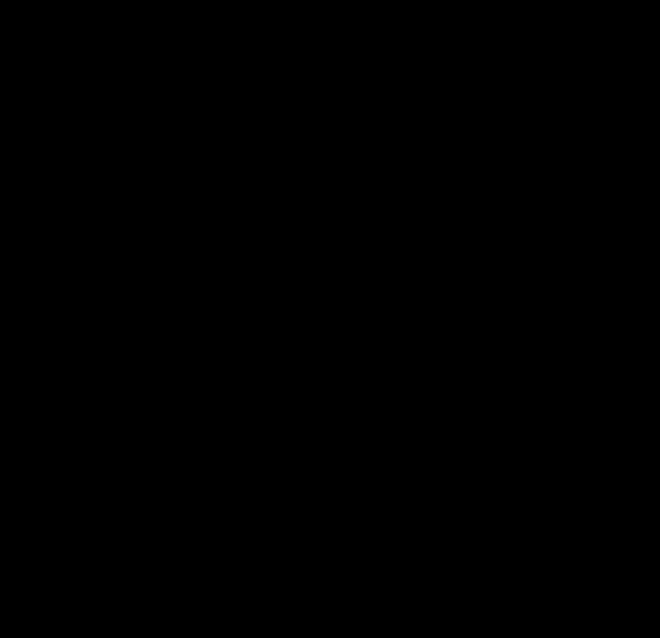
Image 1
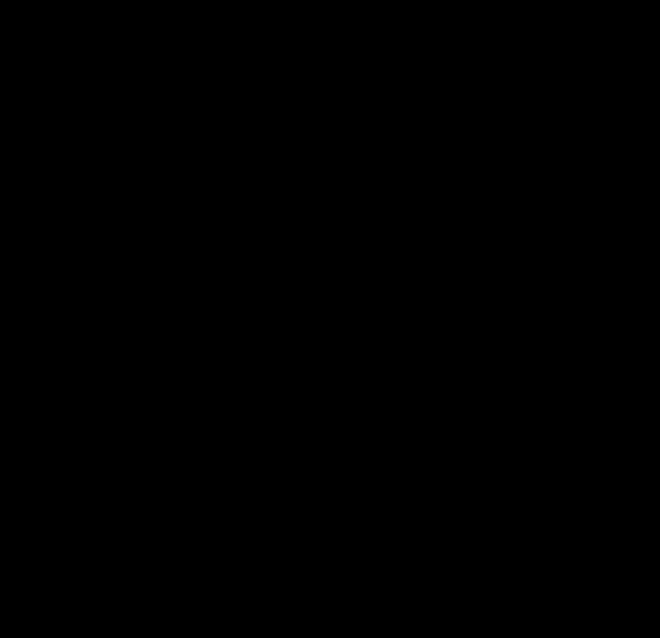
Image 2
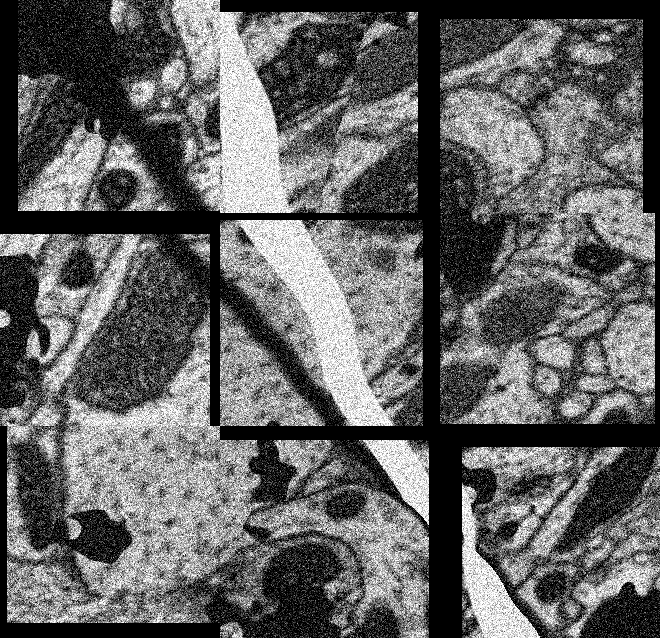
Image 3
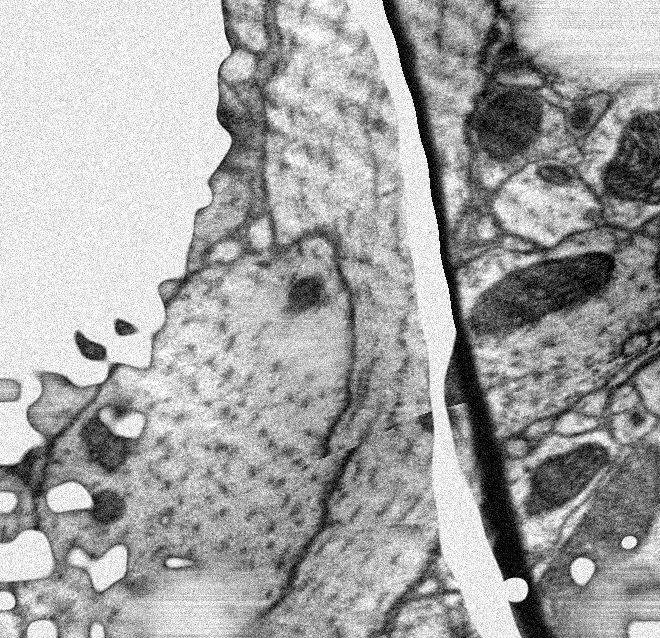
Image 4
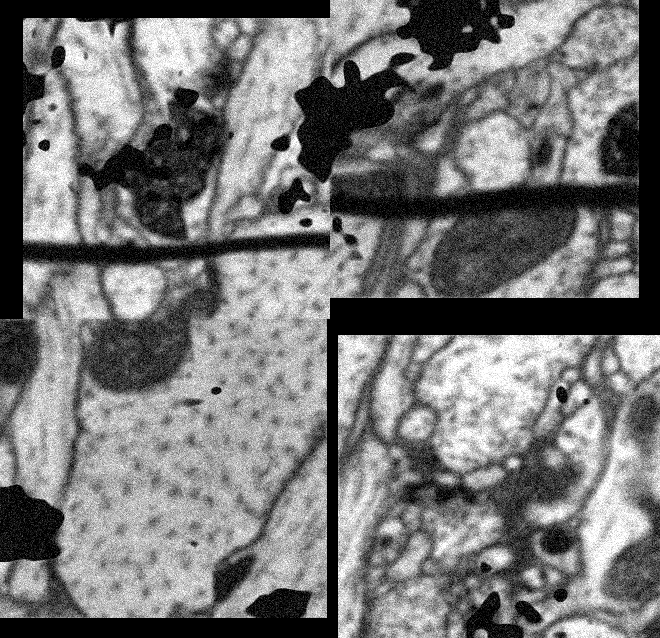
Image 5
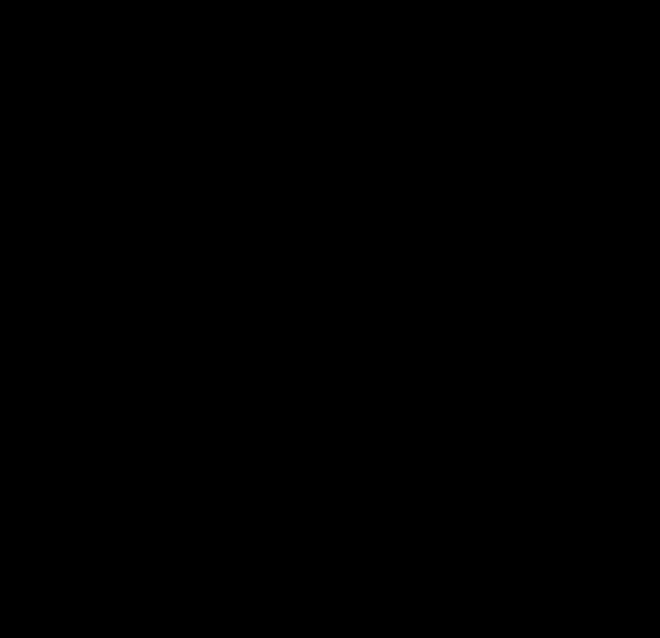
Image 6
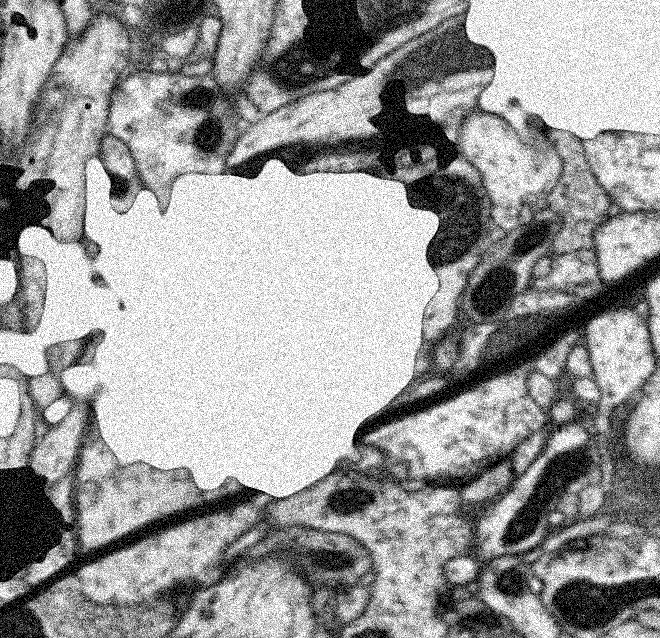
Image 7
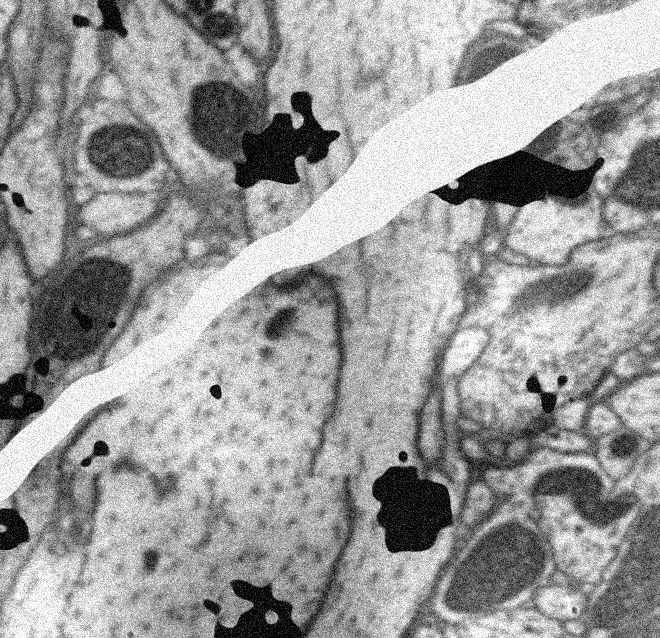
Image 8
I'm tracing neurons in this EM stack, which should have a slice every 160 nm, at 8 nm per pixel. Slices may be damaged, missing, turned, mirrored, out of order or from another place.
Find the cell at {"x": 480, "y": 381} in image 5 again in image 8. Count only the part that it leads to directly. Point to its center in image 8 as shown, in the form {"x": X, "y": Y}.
{"x": 557, "y": 329}

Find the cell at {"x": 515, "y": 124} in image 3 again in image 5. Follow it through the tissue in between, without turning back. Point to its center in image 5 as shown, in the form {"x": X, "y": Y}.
{"x": 497, "y": 155}

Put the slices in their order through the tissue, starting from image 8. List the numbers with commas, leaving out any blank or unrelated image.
8, 4, 5, 7, 3

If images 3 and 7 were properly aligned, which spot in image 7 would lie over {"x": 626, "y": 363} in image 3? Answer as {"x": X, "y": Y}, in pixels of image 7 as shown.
{"x": 604, "y": 361}

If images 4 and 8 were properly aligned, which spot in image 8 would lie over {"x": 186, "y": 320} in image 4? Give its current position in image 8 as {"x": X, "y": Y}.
{"x": 174, "y": 296}

